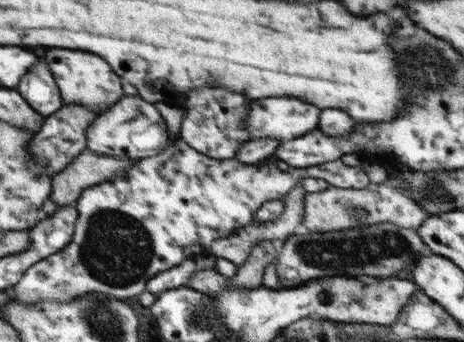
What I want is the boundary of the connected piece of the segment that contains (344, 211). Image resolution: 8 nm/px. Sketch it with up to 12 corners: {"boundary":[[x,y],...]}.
{"boundary":[[368,183],[304,193],[301,231],[428,217],[401,189]]}

